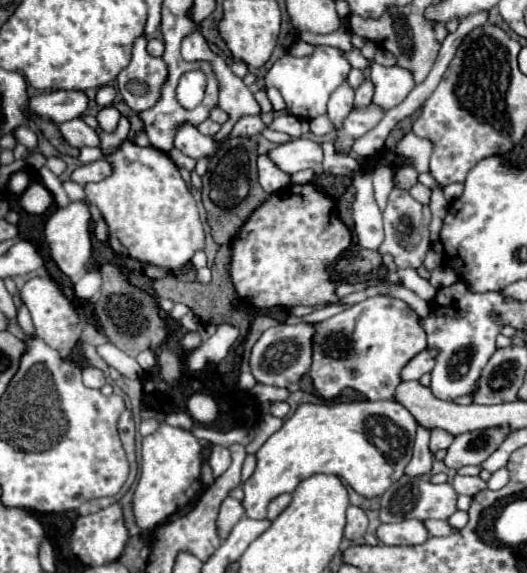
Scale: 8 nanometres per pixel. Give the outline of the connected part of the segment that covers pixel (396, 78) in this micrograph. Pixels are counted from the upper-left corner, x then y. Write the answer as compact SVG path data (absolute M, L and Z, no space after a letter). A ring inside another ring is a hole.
M377 62L371 64L371 82L375 86L373 104L379 106L381 110L389 110L401 104L401 100L405 100L405 96L415 86L413 78L403 68L397 68L397 66L385 68Z

